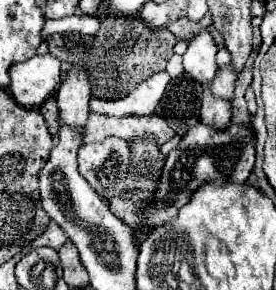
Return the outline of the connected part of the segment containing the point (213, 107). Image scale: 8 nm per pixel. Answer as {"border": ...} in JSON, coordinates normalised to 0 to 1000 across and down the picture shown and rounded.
{"border":[[[739,293],[739,321],[725,341],[732,369],[725,369],[725,403],[739,424],[783,438],[783,445],[812,445],[819,424],[841,403],[841,355],[833,341],[804,341],[783,334],[761,307],[761,293]]]}

